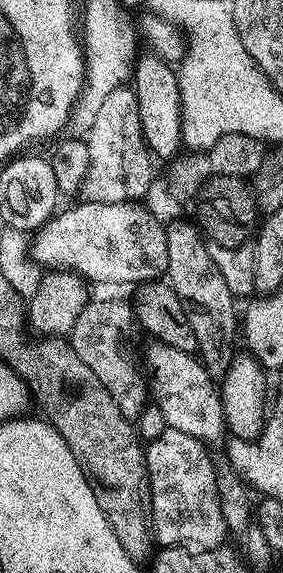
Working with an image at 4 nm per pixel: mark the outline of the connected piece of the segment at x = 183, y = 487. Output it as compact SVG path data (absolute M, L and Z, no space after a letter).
M172 427L146 444L147 472L151 478L151 529L160 548L210 549L220 546L229 535L221 513L219 475L207 451L208 444Z

